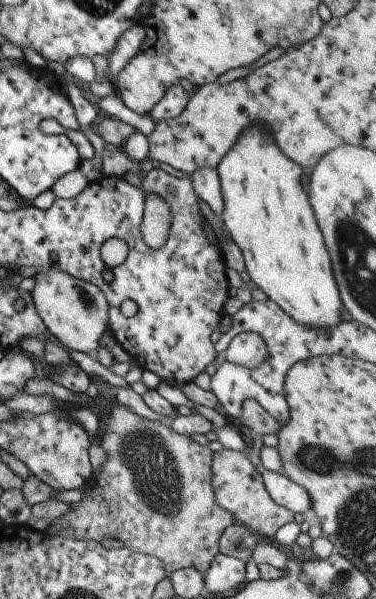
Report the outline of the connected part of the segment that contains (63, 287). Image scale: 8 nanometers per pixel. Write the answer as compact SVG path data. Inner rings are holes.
M53 268L40 270L34 278L36 284L30 293L44 328L68 349L94 354L101 343L101 336L109 328L109 306L101 290Z

